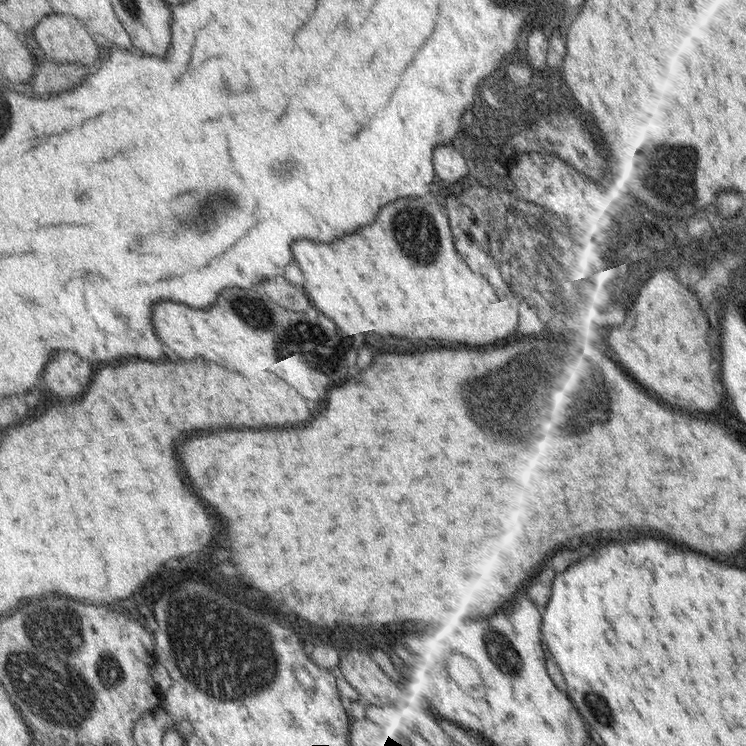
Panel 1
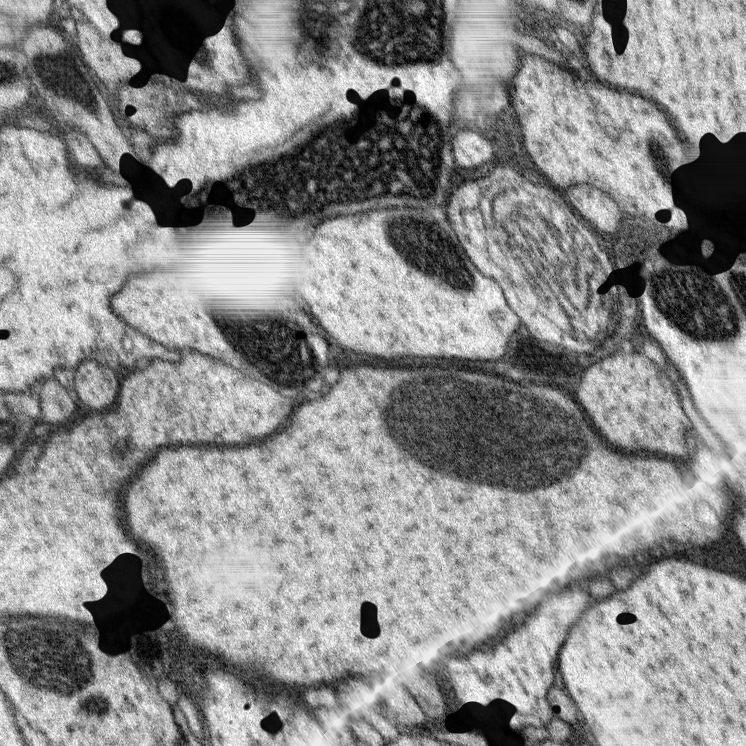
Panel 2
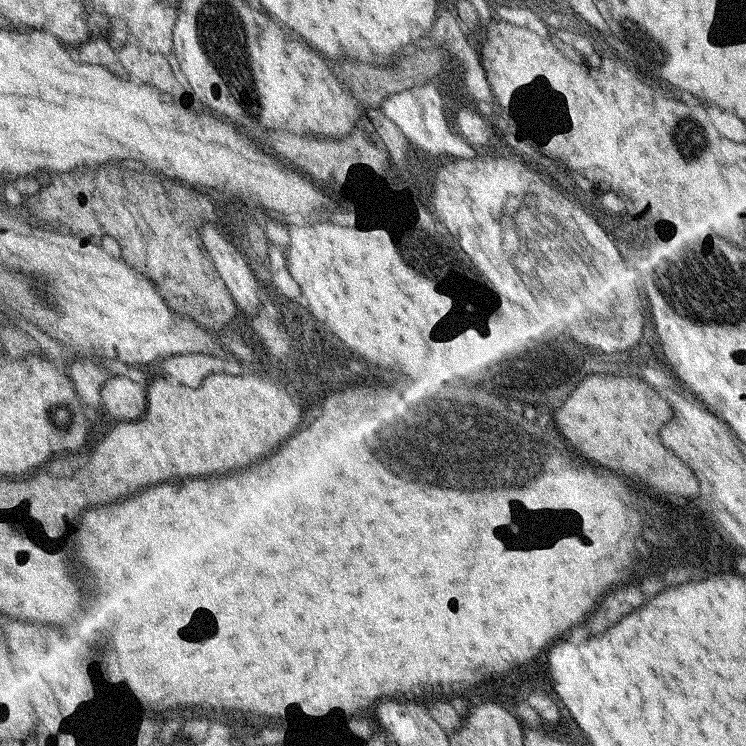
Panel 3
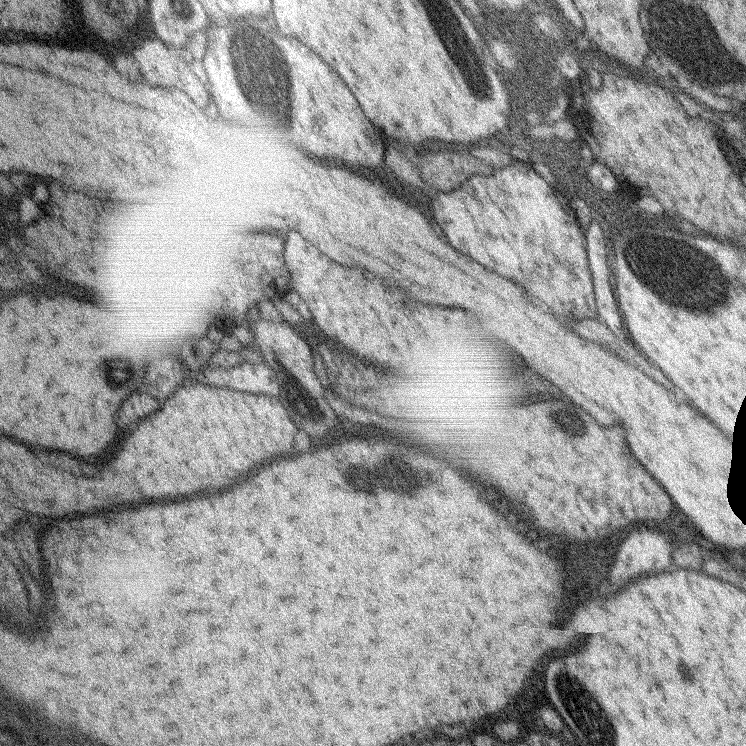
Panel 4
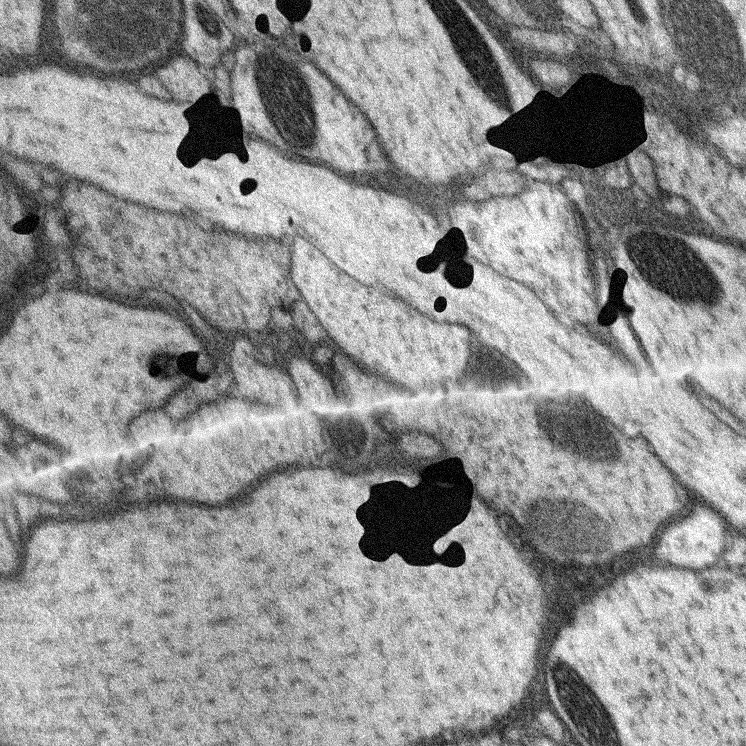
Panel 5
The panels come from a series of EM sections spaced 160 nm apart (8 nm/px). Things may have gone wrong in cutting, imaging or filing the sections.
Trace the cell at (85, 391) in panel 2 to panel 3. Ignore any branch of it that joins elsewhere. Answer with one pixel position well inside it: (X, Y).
(121, 398)

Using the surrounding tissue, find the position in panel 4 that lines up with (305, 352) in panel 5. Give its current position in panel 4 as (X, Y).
(300, 347)

